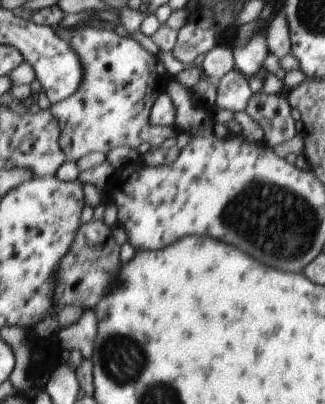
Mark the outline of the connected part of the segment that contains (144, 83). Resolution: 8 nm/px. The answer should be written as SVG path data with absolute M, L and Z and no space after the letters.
M83 27L76 31L71 45L85 63L85 81L78 94L69 100L52 104L50 110L58 119L61 128L61 147L67 161L77 162L93 152L112 151L116 147L127 145L137 149L141 142L149 143L151 149L157 148L164 140L174 138L177 128L173 125L154 126L149 121L152 101L157 100L160 93L168 87L170 77L163 65L148 51L144 51L134 37L118 35L114 29L99 27Z

